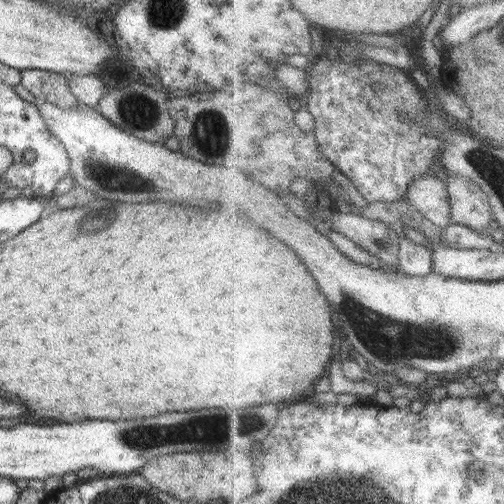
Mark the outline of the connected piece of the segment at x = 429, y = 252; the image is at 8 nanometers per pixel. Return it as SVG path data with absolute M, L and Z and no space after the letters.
M401 236L401 265L412 276L426 276L435 269L433 250Z

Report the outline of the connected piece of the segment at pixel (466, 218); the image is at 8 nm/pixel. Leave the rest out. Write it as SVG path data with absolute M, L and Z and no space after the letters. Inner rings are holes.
M465 176L447 181L452 205L451 222L486 232L495 219L488 193Z

